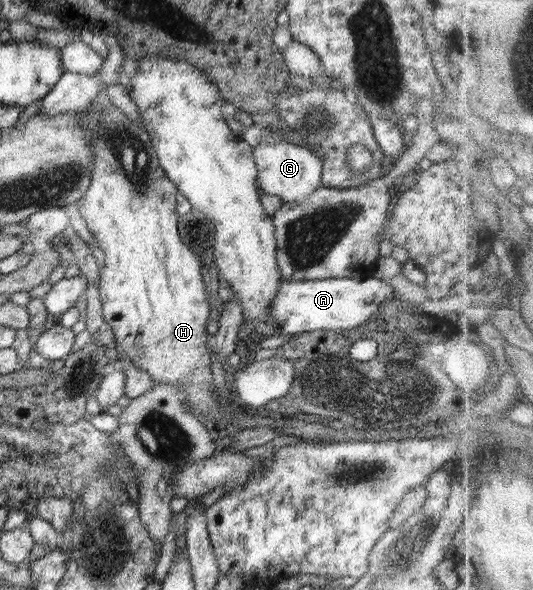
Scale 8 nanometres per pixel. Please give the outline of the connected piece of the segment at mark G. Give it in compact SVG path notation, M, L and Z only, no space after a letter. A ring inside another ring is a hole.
M291 141L260 142L253 148L253 157L258 169L257 187L262 194L279 196L282 202L305 199L321 184L323 162L315 152L296 146Z

